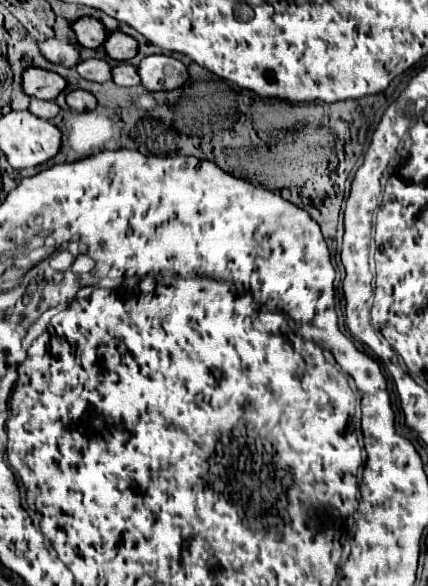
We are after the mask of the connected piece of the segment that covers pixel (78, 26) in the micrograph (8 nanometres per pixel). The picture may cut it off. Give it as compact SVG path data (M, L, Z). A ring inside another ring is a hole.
M80 17L78 21L72 23L72 31L76 33L78 45L88 47L88 49L102 47L102 43L106 39L104 25L100 21L96 21L94 17Z

